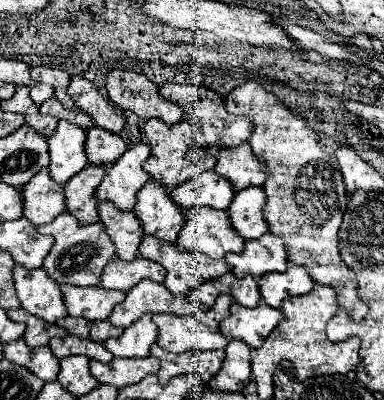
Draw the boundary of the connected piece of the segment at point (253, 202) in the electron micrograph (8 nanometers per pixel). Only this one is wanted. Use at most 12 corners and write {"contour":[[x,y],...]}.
{"contour":[[264,189],[234,195],[228,213],[244,239],[268,233]]}

